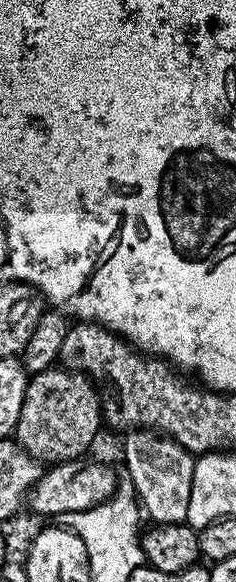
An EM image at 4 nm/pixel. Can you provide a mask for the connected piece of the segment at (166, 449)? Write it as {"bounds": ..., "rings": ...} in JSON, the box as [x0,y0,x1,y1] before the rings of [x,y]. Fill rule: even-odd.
{"bounds":[123,430,196,526],"rings":[[[132,430],[126,435],[123,442],[123,462],[127,465],[126,477],[131,487],[135,490],[136,499],[142,513],[152,519],[152,523],[161,526],[172,526],[178,522],[186,523],[189,512],[189,492],[191,491],[191,477],[195,467],[196,455],[190,454],[181,444],[177,444],[172,438],[164,438],[154,430]]]}

